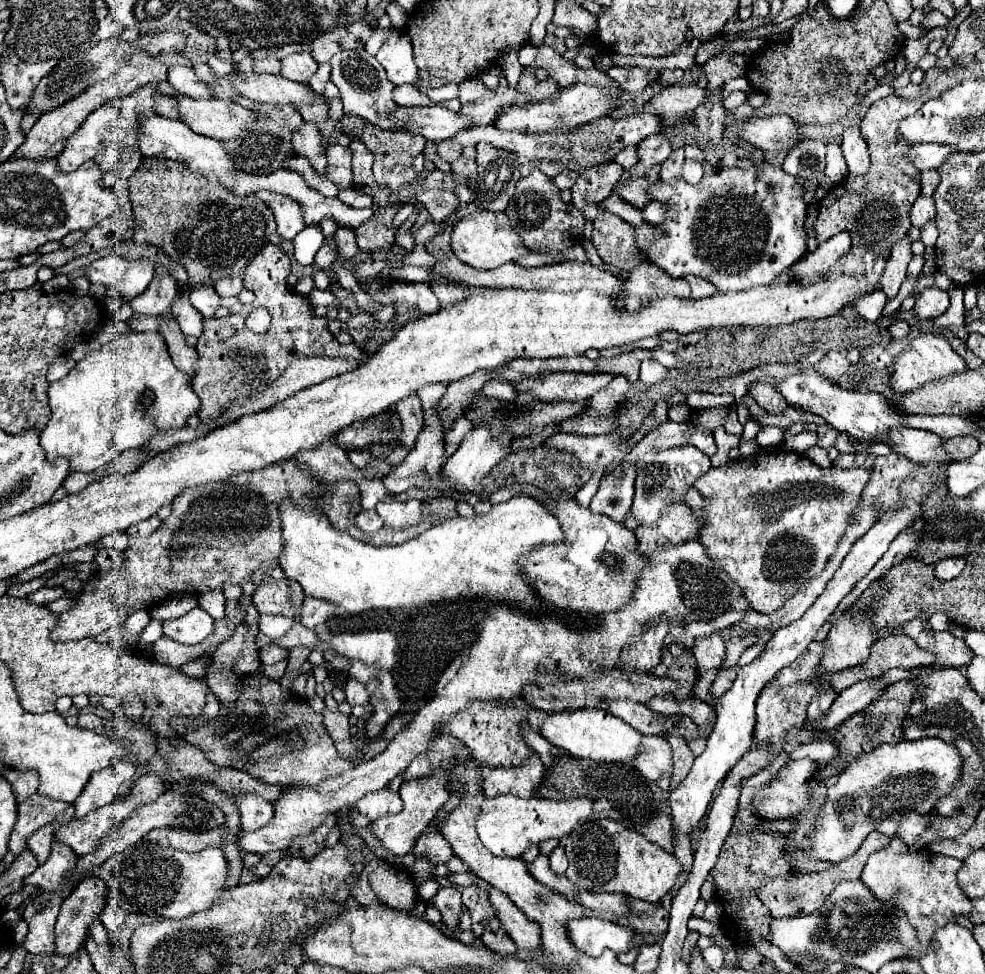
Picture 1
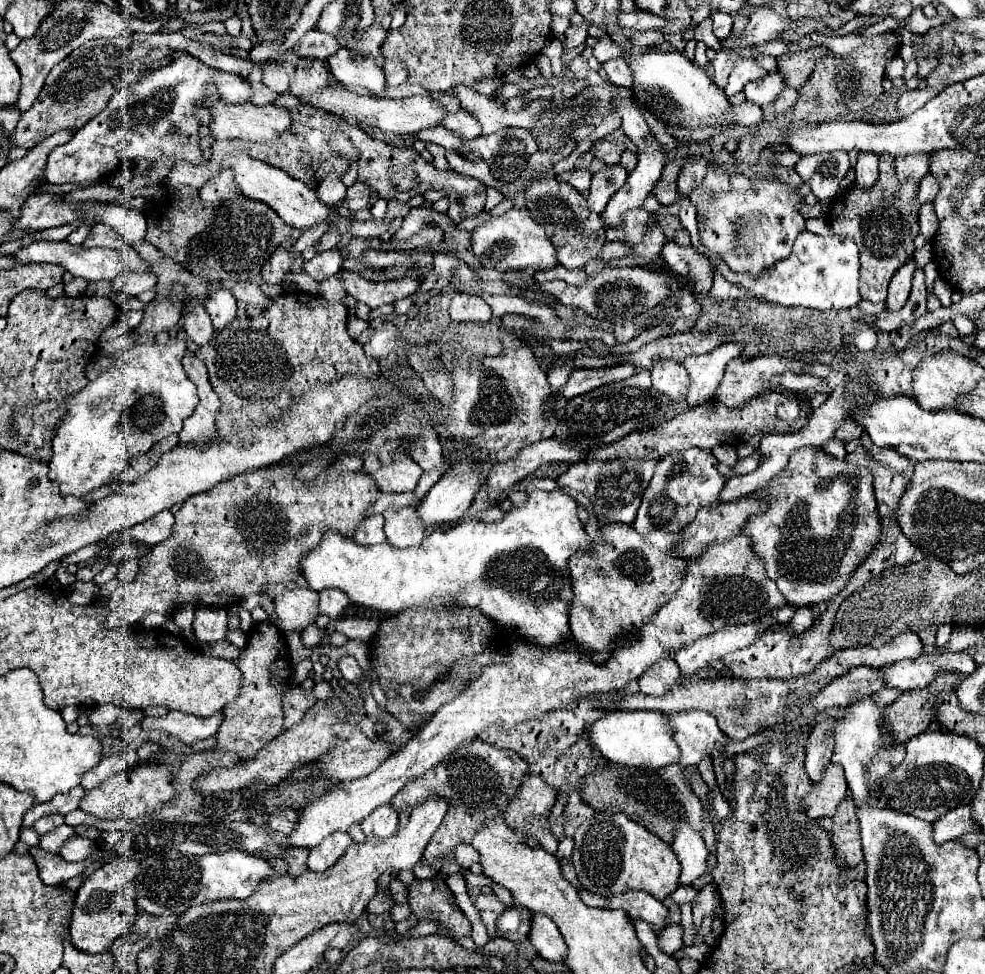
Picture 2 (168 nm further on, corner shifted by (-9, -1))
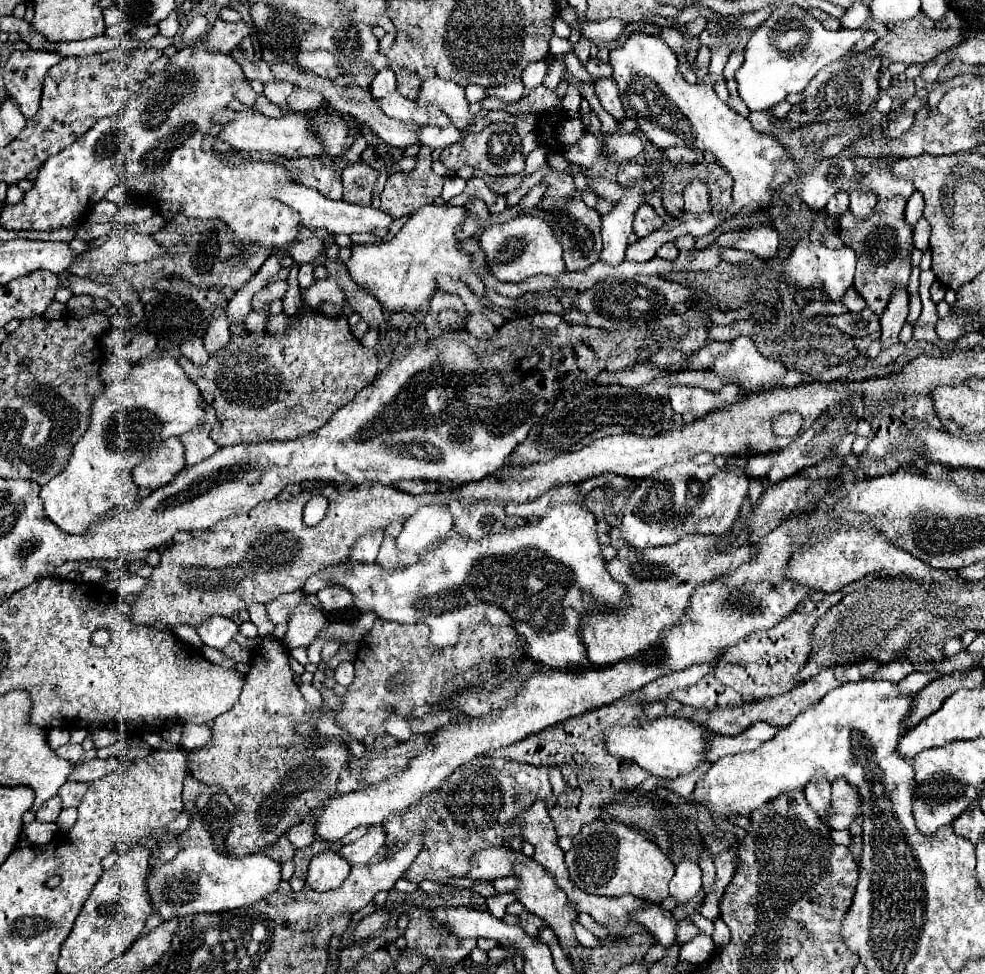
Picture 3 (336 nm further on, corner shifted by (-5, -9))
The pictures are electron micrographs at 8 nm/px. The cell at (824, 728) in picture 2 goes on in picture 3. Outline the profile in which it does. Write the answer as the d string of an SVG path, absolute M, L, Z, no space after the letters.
M811 779L807 785L805 785L805 797L809 801L809 805L813 807L813 811L825 819L827 811L829 811L829 803L831 803L831 783L827 779Z

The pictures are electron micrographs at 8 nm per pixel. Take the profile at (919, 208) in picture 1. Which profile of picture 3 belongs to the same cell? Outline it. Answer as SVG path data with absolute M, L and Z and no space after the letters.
M921 217L917 221L917 225L913 227L913 245L921 251L927 251L929 249L929 235L931 235L929 221L925 217Z

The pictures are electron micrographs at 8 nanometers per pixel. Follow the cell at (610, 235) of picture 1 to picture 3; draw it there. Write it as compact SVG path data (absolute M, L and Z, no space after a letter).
M643 203L643 205L639 207L639 211L635 213L633 231L635 231L637 239L643 239L643 237L651 235L653 231L661 229L661 225L663 225L663 219L661 219L661 217L653 211L653 207L647 205L647 203Z

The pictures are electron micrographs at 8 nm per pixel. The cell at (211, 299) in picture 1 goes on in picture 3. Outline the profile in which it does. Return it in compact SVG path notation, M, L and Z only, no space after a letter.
M221 309L221 311L217 311L217 315L213 315L213 323L209 323L207 333L203 337L203 343L205 343L205 349L209 351L209 355L219 351L229 341L229 335L231 335L229 325L231 323L229 323L225 309Z

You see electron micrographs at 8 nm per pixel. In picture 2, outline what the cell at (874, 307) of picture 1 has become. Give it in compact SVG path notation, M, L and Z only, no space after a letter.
M679 195L679 203L681 203L681 211L679 211L679 219L683 223L683 227L691 233L691 241L693 247L699 253L705 253L709 257L710 262L716 270L733 285L751 291L757 297L763 297L771 303L779 303L779 305L801 305L801 307L813 307L813 309L849 309L855 307L861 299L861 295L857 293L857 269L859 269L859 249L853 243L853 239L849 237L839 237L839 235L831 235L831 237L821 237L815 235L811 231L803 231L793 245L793 251L789 257L777 261L773 267L769 267L767 271L763 271L757 277L751 277L747 273L733 273L729 271L723 259L713 253L709 253L701 241L699 241L699 233L697 233L697 213L693 203L689 201L689 197Z

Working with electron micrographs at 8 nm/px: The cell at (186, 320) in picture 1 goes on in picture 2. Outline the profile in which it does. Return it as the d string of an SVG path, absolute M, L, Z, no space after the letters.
M195 307L187 317L185 317L185 325L183 325L185 333L191 337L191 341L195 345L205 345L211 341L215 329L211 325L211 319L205 311L205 307Z

